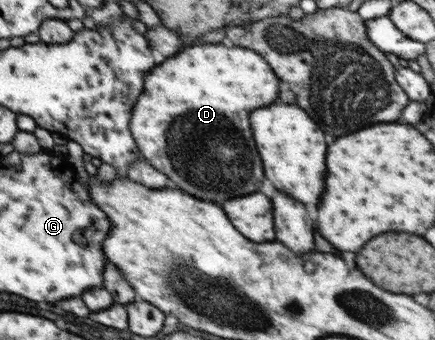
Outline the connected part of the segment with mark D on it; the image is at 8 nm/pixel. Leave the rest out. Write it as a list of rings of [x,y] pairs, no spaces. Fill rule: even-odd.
[[[193,45],[187,47],[183,51],[179,51],[173,57],[167,57],[163,61],[163,65],[153,67],[153,71],[149,71],[149,77],[145,77],[145,93],[139,95],[137,105],[133,107],[133,117],[129,119],[129,129],[133,131],[133,141],[136,142],[137,149],[140,150],[143,158],[149,162],[157,171],[163,172],[168,179],[171,179],[181,191],[185,193],[193,193],[193,197],[201,199],[201,201],[213,201],[213,203],[223,203],[227,199],[235,199],[235,197],[243,197],[247,193],[259,191],[261,189],[261,161],[259,155],[255,151],[255,145],[251,141],[251,131],[249,131],[249,113],[257,107],[265,107],[269,103],[275,101],[277,97],[277,79],[272,71],[272,67],[267,67],[268,62],[265,63],[257,53],[249,51],[249,49],[241,49],[241,47],[225,47],[225,45]]]

